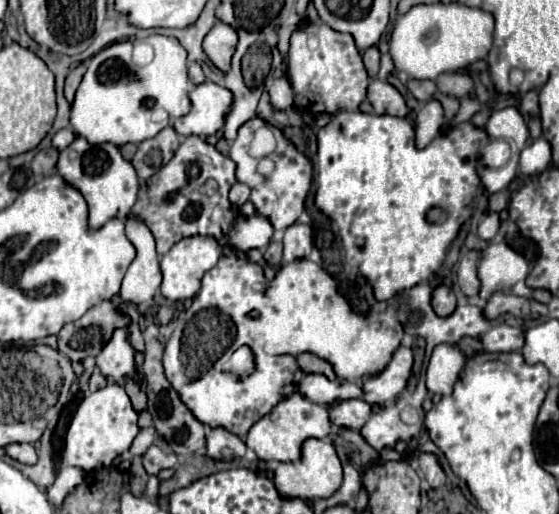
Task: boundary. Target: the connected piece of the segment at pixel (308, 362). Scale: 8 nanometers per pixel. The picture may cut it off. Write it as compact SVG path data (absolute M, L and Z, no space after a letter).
M313 353L297 355L297 363L299 363L299 367L301 367L305 373L323 373L323 375L327 375L331 381L337 379L331 363L327 363L325 359L319 359L319 357L313 355Z

